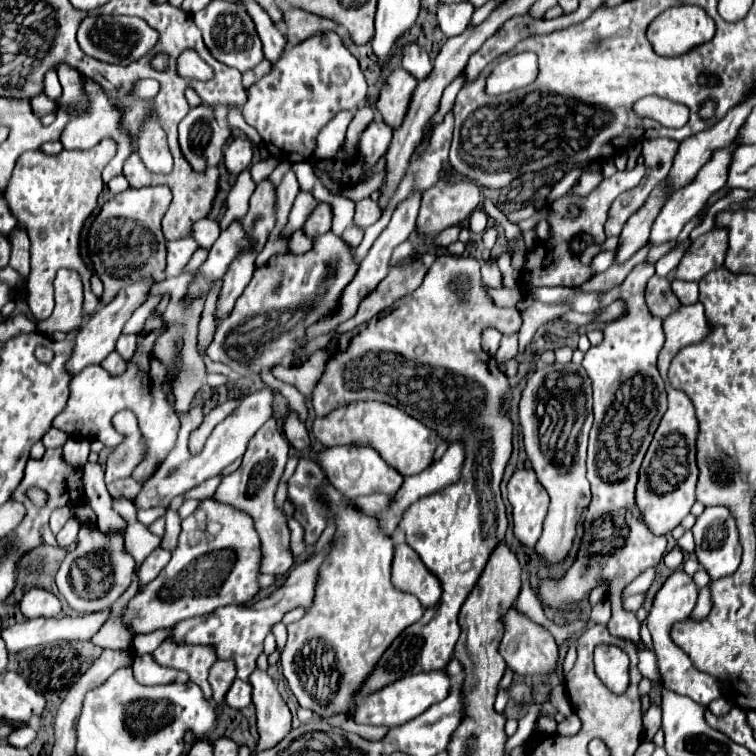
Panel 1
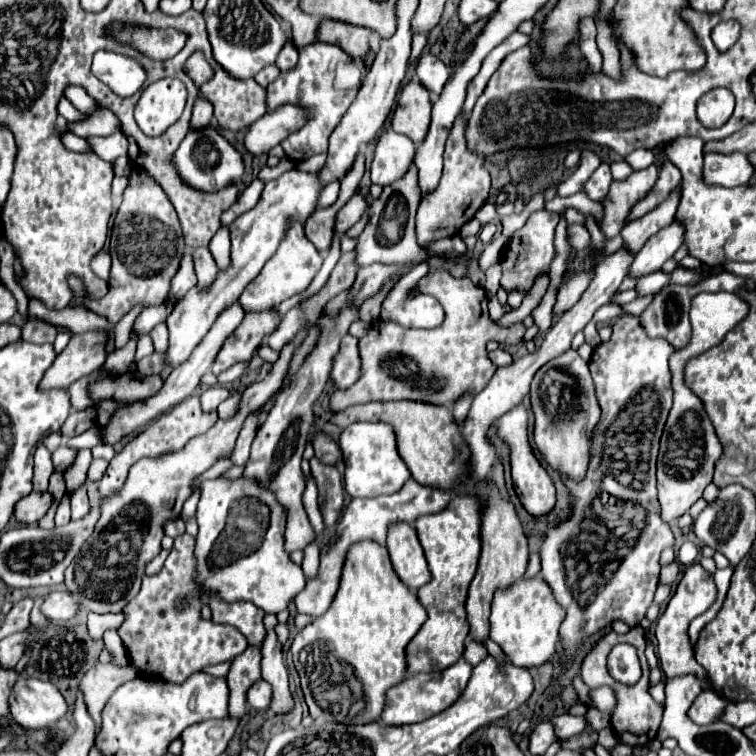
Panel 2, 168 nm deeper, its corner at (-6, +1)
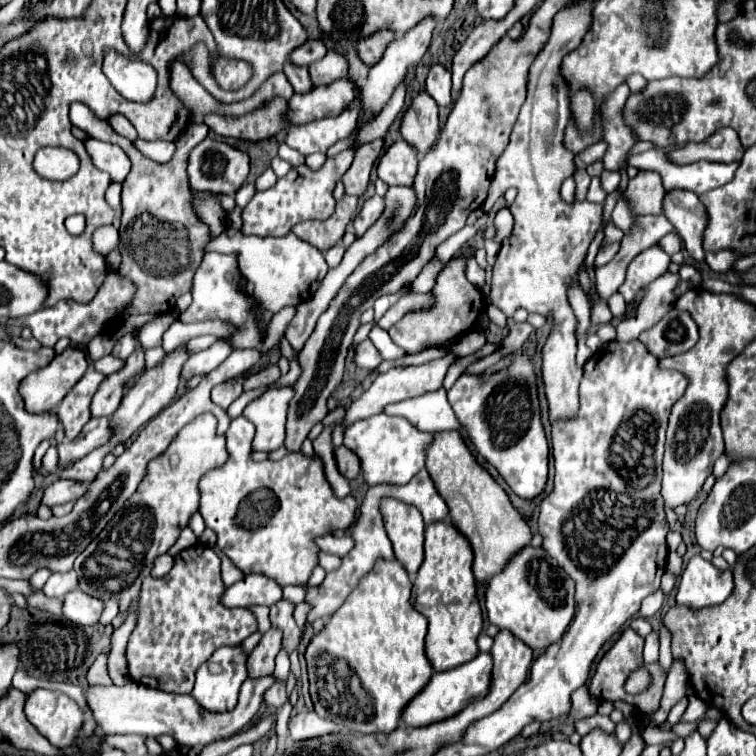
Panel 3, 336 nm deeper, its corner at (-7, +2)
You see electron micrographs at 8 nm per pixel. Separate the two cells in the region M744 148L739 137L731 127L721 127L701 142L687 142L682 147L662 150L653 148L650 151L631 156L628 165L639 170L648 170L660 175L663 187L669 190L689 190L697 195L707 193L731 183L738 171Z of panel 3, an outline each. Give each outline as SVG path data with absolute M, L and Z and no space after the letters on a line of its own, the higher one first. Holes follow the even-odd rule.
M721 127L701 142L687 142L682 147L666 150L666 156L679 164L709 161L716 163L740 162L744 148L731 127Z
M656 147L650 149L650 151L631 156L628 159L628 165L636 167L636 169L648 170L659 174L666 191L689 190L697 195L702 195L702 193L707 193L711 190L723 187L727 185L727 183L731 183L731 180L735 178L736 171L738 171L739 164L740 162L716 163L709 161L697 161L688 164L674 163L672 159L666 156L666 150Z

